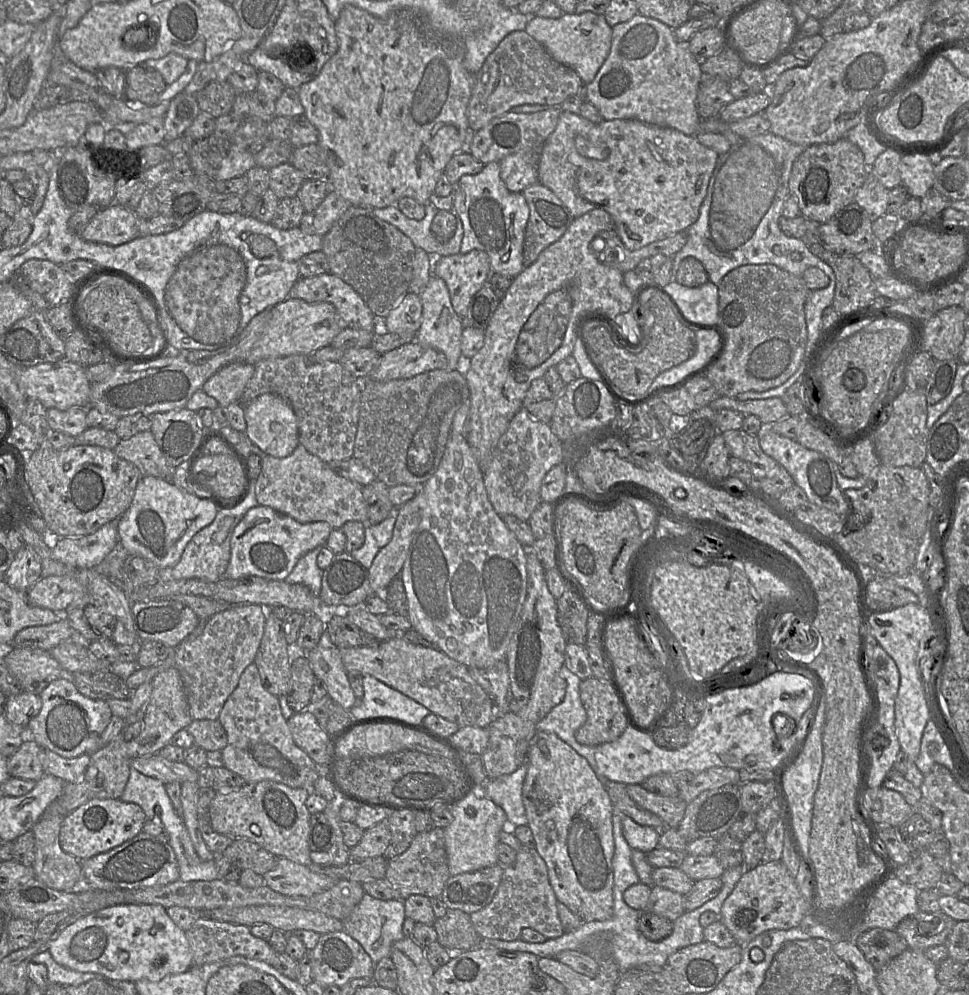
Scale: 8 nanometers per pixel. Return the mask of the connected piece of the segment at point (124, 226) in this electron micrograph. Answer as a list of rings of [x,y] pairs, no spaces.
[[[113,203],[100,209],[80,236],[91,242],[121,245],[139,236],[139,221],[135,210]]]

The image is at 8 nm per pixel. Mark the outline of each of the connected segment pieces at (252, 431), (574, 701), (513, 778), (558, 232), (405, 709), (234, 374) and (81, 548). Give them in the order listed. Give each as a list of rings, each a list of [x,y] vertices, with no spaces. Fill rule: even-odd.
[[[265,393],[248,405],[243,405],[243,409],[247,425],[245,433],[264,454],[284,458],[292,454],[300,444],[297,417],[291,405],[281,396]]]
[[[564,664],[560,670],[561,677],[566,681],[566,693],[561,703],[536,724],[537,731],[556,734],[561,740],[570,745],[576,752],[587,759],[597,776],[606,783],[607,778],[599,774],[595,760],[596,746],[579,743],[576,731],[586,722],[587,713],[580,698],[581,679],[571,672]]]
[[[527,763],[522,764],[518,769],[510,774],[502,775],[496,779],[489,779],[481,784],[471,785],[469,787],[474,791],[477,785],[483,785],[485,797],[491,799],[495,804],[500,806],[506,813],[508,822],[512,826],[527,825],[525,807],[522,800],[522,786],[528,770]]]
[[[541,183],[533,184],[521,193],[529,207],[523,245],[523,265],[528,267],[546,247],[563,236],[574,217],[566,205]]]
[[[364,675],[363,688],[363,697],[349,710],[352,718],[386,716],[415,724],[431,713],[422,704],[371,675]]]
[[[233,362],[213,374],[201,390],[214,398],[221,407],[228,408],[230,404],[239,402],[253,374],[254,365]]]
[[[113,520],[96,532],[49,541],[52,557],[71,567],[94,568],[118,543],[118,520]]]

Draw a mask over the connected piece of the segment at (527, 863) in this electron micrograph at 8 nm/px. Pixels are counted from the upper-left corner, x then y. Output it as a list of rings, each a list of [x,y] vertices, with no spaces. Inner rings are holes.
[[[523,847],[517,851],[515,863],[504,867],[492,901],[481,910],[471,913],[470,919],[481,939],[519,940],[524,928],[534,929],[547,939],[553,939],[564,933],[557,903],[545,861],[536,848]]]

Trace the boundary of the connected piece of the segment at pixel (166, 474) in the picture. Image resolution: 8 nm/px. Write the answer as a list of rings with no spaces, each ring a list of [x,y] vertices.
[[[151,431],[140,432],[121,440],[113,451],[119,458],[135,465],[143,477],[172,479],[175,468],[168,464]]]

